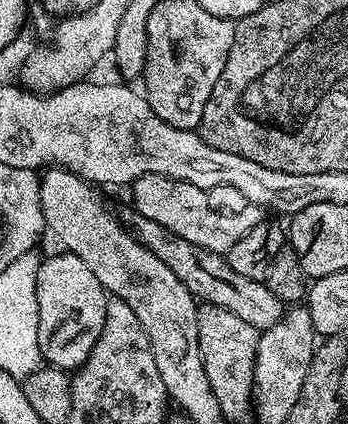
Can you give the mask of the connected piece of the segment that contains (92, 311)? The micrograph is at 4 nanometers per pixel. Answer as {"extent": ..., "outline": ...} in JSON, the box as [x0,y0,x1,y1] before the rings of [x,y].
{"extent":[37,252,108,372],"outline":[[[58,252],[52,258],[44,257],[39,263],[37,272],[37,340],[42,361],[46,365],[64,372],[74,372],[85,364],[89,352],[93,352],[93,344],[97,336],[101,336],[101,328],[105,324],[105,308],[108,293],[103,289],[101,280],[93,276],[93,271],[76,254]]]}

